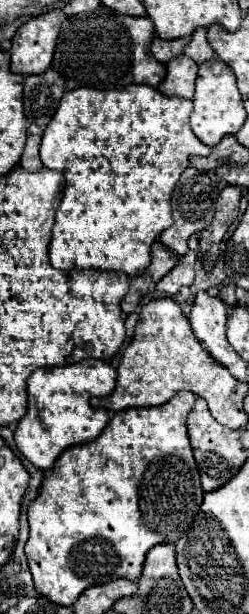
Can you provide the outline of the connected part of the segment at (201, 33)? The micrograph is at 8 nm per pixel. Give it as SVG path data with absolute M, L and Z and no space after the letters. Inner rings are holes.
M196 29L192 35L192 41L188 43L188 47L184 49L184 55L188 55L190 59L194 59L198 65L212 59L214 51L210 47L210 43L206 41L206 29Z

